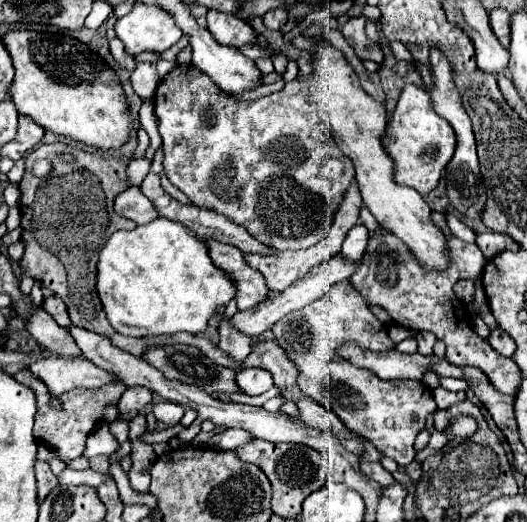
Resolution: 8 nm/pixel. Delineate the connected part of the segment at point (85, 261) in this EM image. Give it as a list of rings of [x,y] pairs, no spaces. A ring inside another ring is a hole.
[[[43,143],[35,147],[27,155],[27,169],[19,183],[21,189],[21,241],[25,243],[25,255],[19,261],[19,267],[33,277],[35,281],[41,281],[43,287],[51,289],[57,297],[63,299],[67,305],[69,317],[73,325],[83,327],[87,331],[105,335],[113,345],[119,349],[143,357],[151,345],[171,345],[171,343],[187,343],[199,347],[207,357],[217,361],[223,367],[239,369],[239,361],[229,357],[223,349],[219,349],[211,339],[203,335],[191,335],[191,333],[175,333],[175,335],[163,335],[163,337],[125,337],[117,333],[109,321],[103,317],[103,309],[99,305],[99,297],[95,293],[95,261],[99,255],[99,249],[105,245],[107,237],[119,229],[135,229],[137,223],[119,217],[113,211],[113,199],[117,193],[127,189],[127,169],[129,157],[103,157],[101,153],[87,153],[79,147],[71,147],[65,143]],[[59,153],[71,153],[77,157],[75,163],[63,163],[59,161]],[[37,159],[49,159],[51,161],[51,173],[43,179],[33,175],[33,163]],[[59,255],[73,255],[73,279],[69,277],[65,265],[61,263]]]

